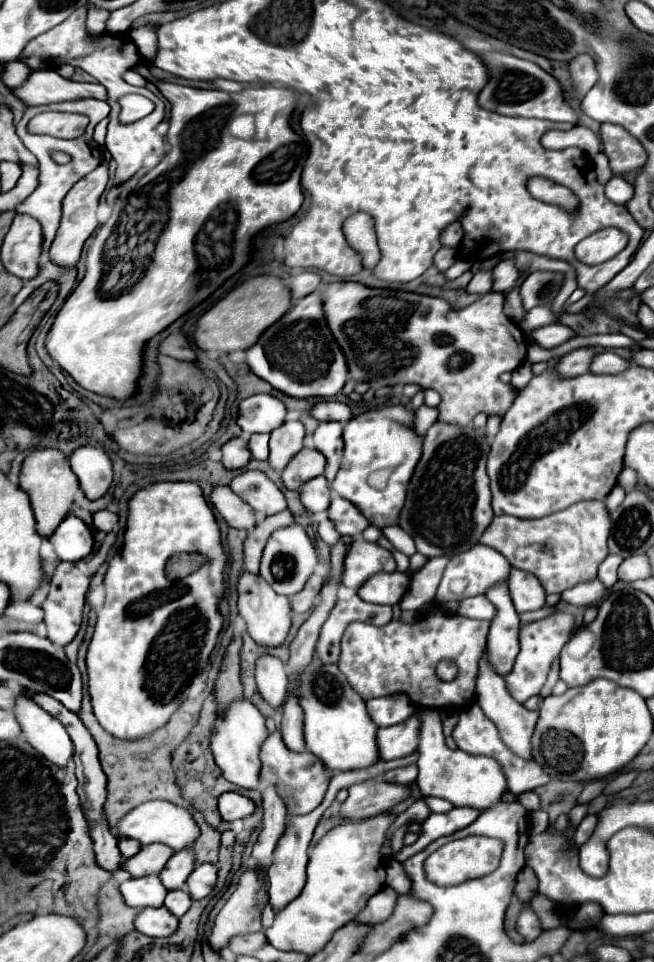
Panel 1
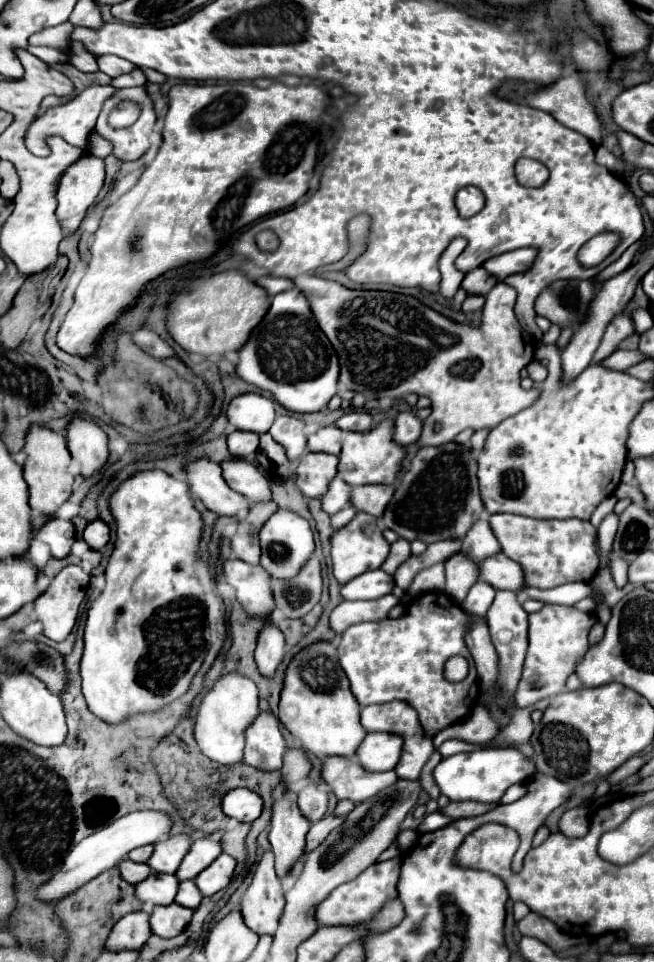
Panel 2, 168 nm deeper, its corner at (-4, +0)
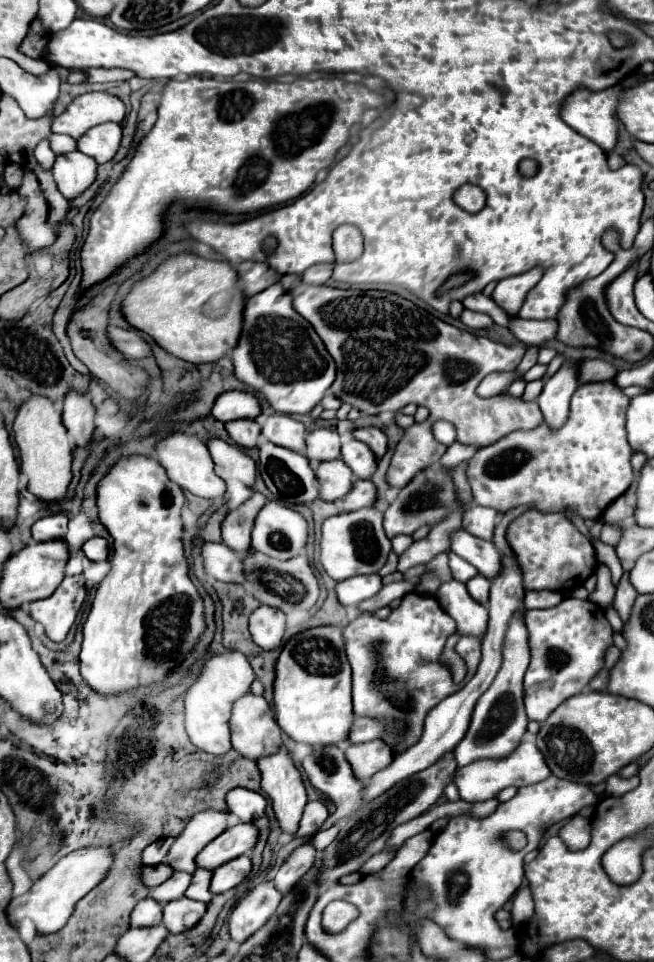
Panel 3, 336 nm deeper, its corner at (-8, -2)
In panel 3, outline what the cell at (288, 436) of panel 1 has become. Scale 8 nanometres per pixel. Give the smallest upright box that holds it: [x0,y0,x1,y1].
[262,413,308,453]

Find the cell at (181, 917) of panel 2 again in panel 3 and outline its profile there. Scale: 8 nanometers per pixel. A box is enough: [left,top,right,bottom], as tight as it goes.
[162,897,206,933]

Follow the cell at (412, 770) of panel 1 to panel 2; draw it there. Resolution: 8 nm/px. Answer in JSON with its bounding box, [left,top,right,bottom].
[320,757,398,803]

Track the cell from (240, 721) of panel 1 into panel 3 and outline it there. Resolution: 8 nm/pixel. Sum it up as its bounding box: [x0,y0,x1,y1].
[184,651,256,755]

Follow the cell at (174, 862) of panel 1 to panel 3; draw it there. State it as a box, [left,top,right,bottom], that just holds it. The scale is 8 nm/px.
[196,823,258,869]

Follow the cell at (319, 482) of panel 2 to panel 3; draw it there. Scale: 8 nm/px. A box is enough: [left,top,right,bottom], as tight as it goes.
[314,459,354,501]

